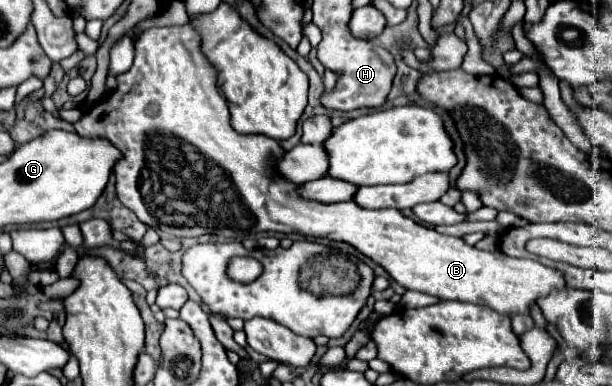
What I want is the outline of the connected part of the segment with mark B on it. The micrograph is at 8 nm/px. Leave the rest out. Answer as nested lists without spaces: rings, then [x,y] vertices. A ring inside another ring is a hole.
[[[187,21],[185,25],[181,25],[181,27],[155,27],[155,29],[149,29],[149,31],[145,31],[145,33],[141,33],[139,37],[137,37],[137,41],[135,41],[135,61],[133,61],[133,67],[129,69],[129,71],[125,71],[125,73],[121,73],[121,75],[117,75],[115,77],[117,79],[117,87],[109,93],[109,95],[105,95],[105,99],[103,101],[97,101],[89,111],[85,111],[83,113],[83,117],[79,119],[79,121],[75,121],[73,123],[73,127],[75,127],[75,131],[79,133],[79,135],[83,135],[83,137],[105,137],[105,139],[109,139],[117,149],[121,149],[121,153],[123,153],[123,159],[115,165],[115,179],[117,179],[117,197],[119,197],[119,201],[121,203],[125,203],[125,207],[129,207],[145,225],[149,225],[149,227],[153,227],[153,229],[161,229],[161,231],[165,231],[165,233],[169,233],[169,235],[173,235],[173,237],[197,237],[197,235],[205,235],[205,233],[215,233],[215,235],[225,235],[227,239],[241,239],[241,237],[247,237],[247,235],[253,235],[253,233],[261,233],[261,231],[273,231],[273,233],[285,233],[285,235],[289,235],[289,233],[299,233],[299,235],[305,235],[305,237],[315,237],[315,239],[331,239],[331,241],[343,241],[343,243],[349,243],[349,245],[353,245],[355,249],[359,249],[359,253],[363,253],[365,257],[369,257],[371,261],[375,261],[377,265],[381,265],[399,285],[403,285],[405,289],[413,289],[413,291],[421,291],[421,293],[427,293],[427,295],[435,295],[435,297],[439,297],[439,299],[457,299],[457,301],[469,301],[469,303],[475,303],[475,301],[479,301],[479,303],[483,303],[483,305],[487,305],[487,307],[491,307],[491,309],[495,309],[495,311],[499,311],[499,313],[505,313],[505,315],[513,315],[513,313],[529,313],[529,305],[531,303],[535,303],[541,295],[547,295],[553,287],[565,287],[565,281],[561,279],[561,273],[559,271],[553,271],[551,267],[545,267],[545,265],[541,265],[539,261],[533,261],[533,259],[515,259],[515,257],[507,257],[505,253],[501,253],[501,251],[493,251],[493,253],[489,253],[489,251],[479,251],[477,247],[471,247],[471,245],[467,245],[463,239],[459,239],[459,237],[451,237],[451,235],[441,235],[441,233],[437,233],[435,229],[429,229],[429,227],[423,227],[423,225],[419,225],[419,223],[415,223],[413,219],[407,219],[407,217],[403,217],[397,209],[361,209],[355,201],[345,201],[345,203],[331,203],[331,205],[327,205],[327,203],[319,203],[319,201],[315,201],[315,199],[307,199],[307,197],[303,197],[303,195],[299,195],[299,187],[301,185],[297,185],[297,183],[289,183],[287,179],[283,179],[279,173],[277,173],[277,159],[279,159],[279,153],[283,151],[283,155],[285,155],[285,149],[279,145],[279,141],[275,141],[275,139],[271,139],[271,137],[265,137],[265,135],[241,135],[241,133],[237,133],[233,127],[231,127],[231,123],[229,123],[229,109],[227,109],[227,101],[221,97],[221,93],[219,93],[219,89],[217,89],[217,71],[215,71],[215,67],[209,63],[209,59],[203,55],[203,51],[201,51],[201,37],[199,37],[199,33],[195,31],[195,27]]]

